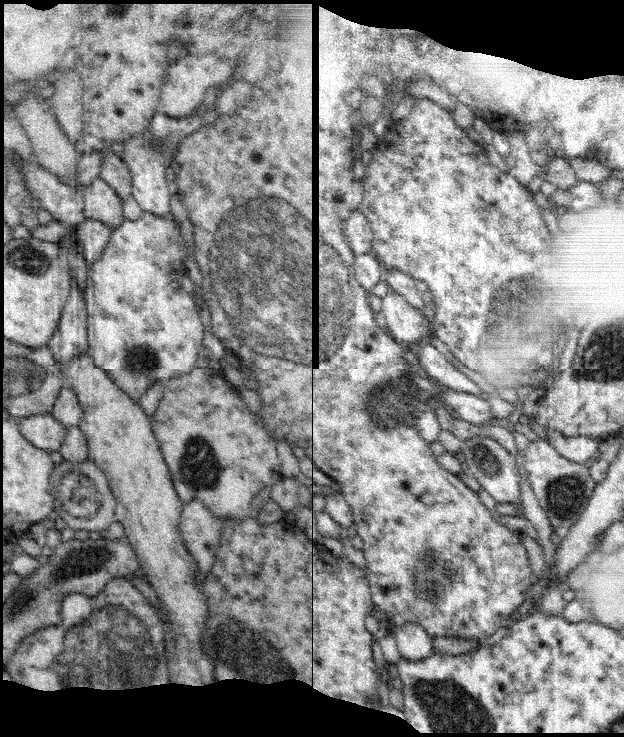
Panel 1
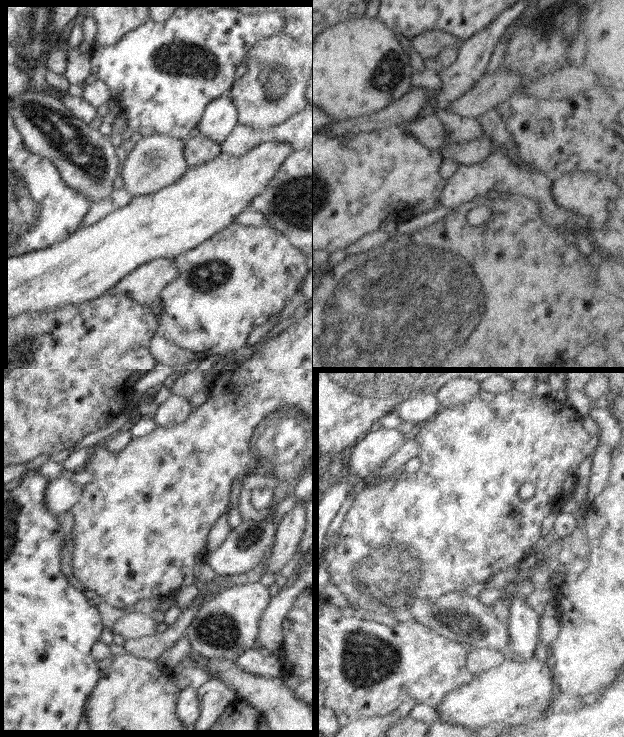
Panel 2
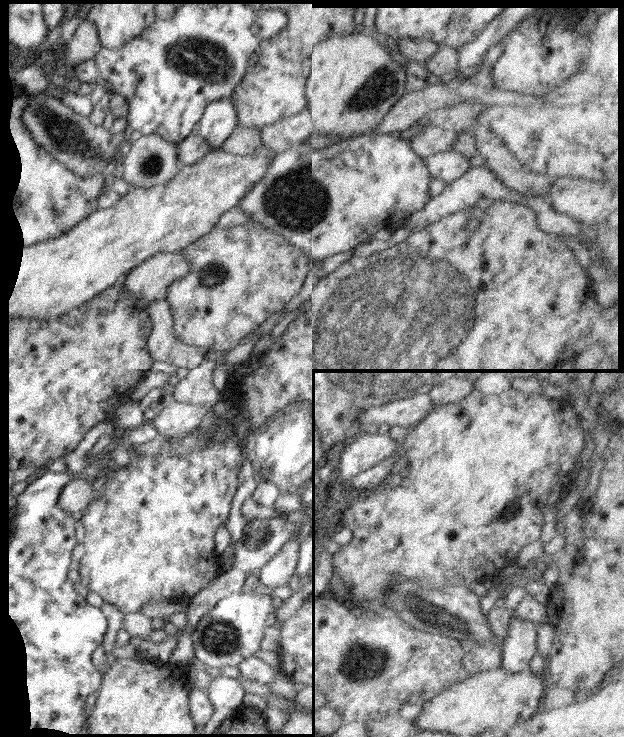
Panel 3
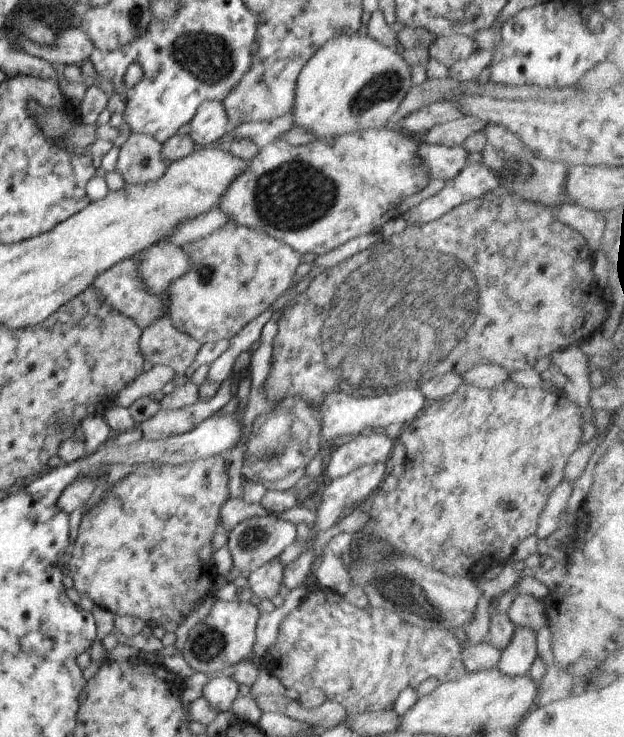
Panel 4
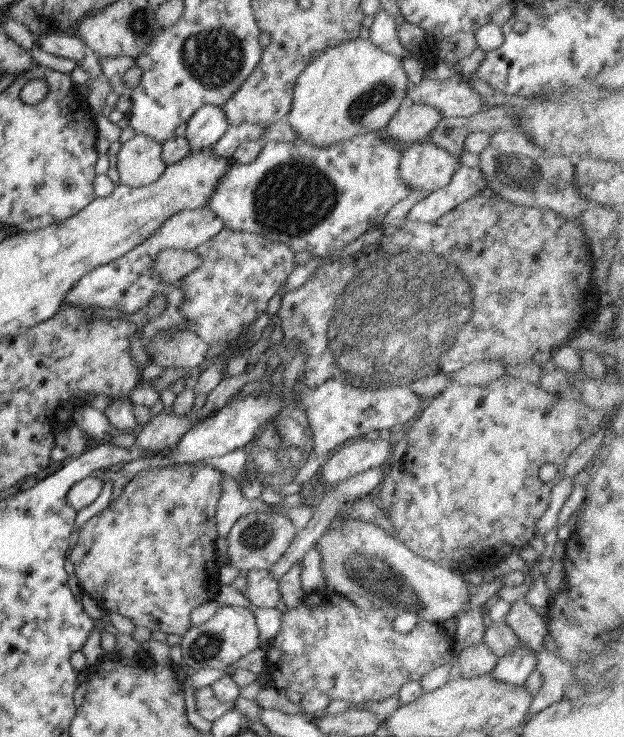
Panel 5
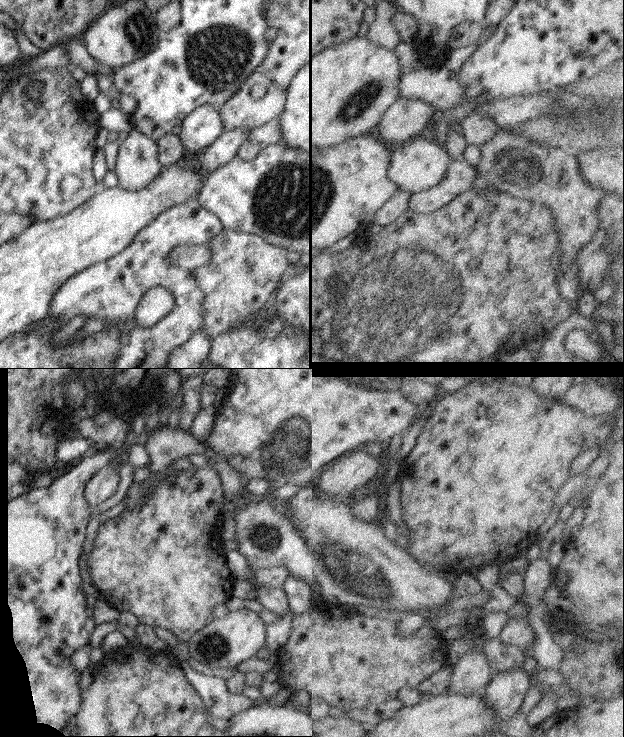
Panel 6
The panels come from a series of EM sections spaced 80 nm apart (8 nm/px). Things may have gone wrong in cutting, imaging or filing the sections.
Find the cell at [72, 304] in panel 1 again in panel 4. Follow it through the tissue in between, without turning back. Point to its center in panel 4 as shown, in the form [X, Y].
[262, 133]

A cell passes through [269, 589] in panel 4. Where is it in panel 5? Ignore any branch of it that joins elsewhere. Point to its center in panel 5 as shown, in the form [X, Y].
[262, 590]

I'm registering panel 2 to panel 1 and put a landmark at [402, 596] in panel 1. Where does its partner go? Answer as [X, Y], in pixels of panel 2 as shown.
[97, 479]

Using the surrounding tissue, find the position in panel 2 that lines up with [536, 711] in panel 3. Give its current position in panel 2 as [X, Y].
[540, 711]

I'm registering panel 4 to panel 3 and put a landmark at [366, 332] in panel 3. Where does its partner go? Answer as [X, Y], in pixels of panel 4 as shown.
[373, 324]

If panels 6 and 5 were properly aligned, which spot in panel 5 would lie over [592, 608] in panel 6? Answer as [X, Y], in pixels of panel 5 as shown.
[593, 600]

